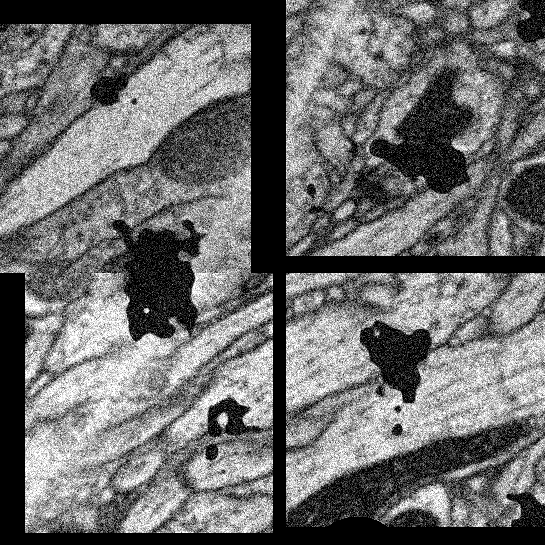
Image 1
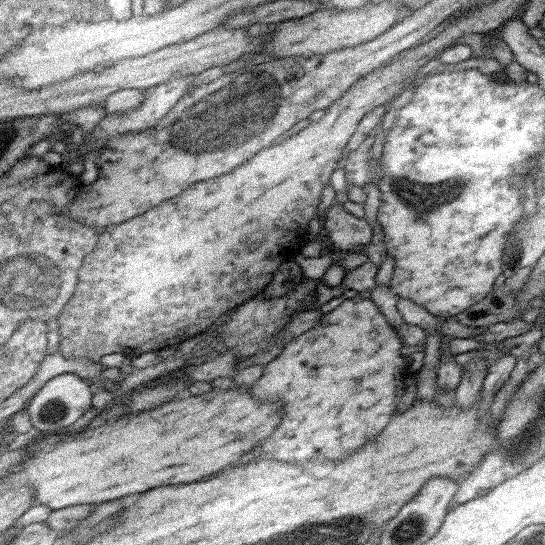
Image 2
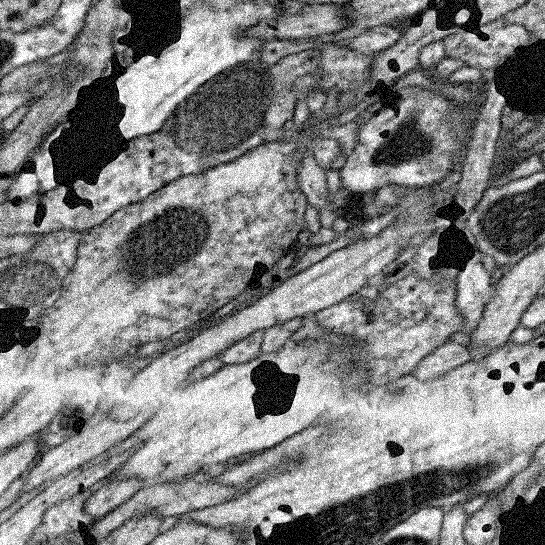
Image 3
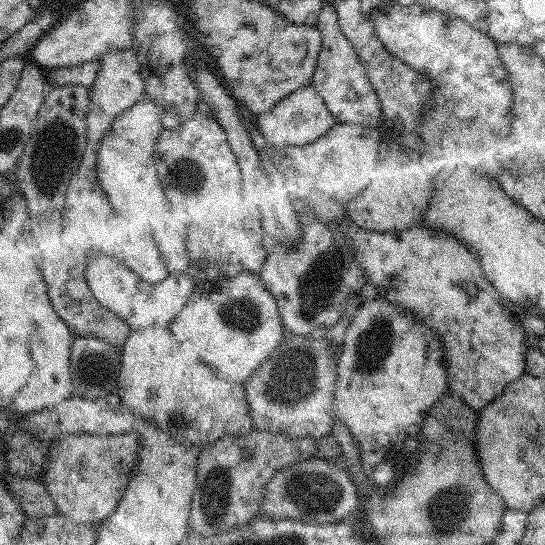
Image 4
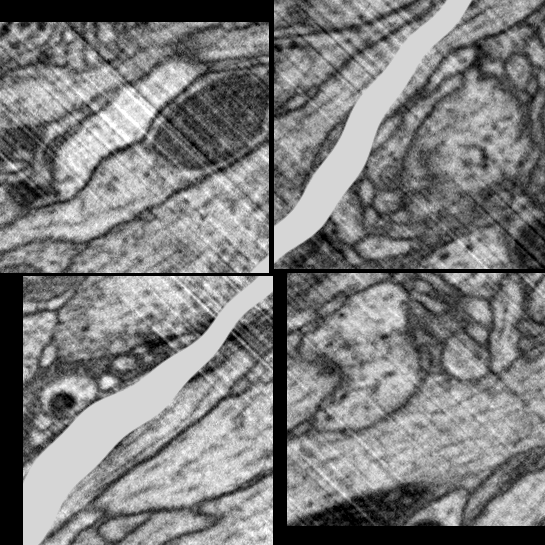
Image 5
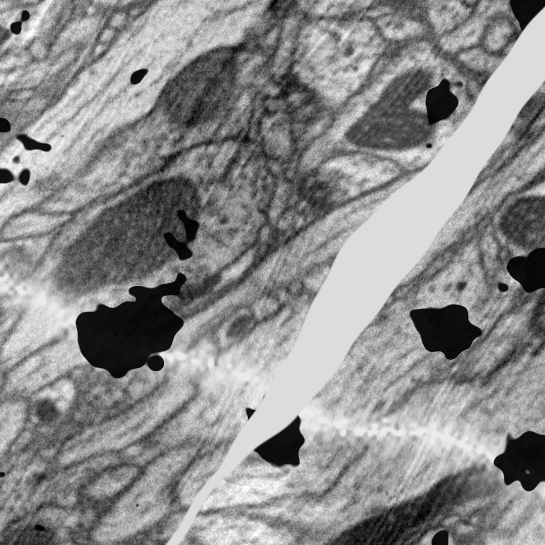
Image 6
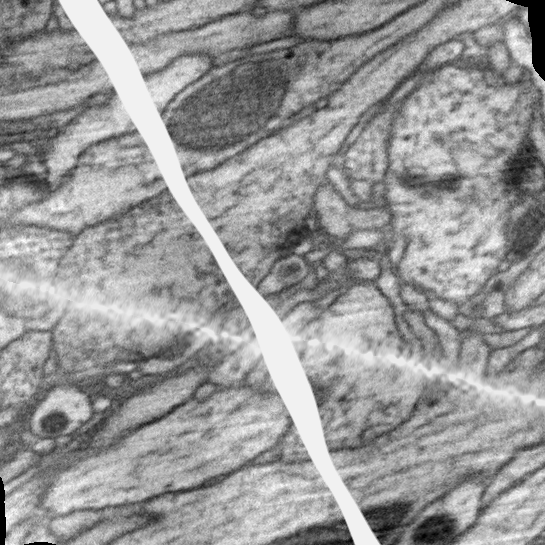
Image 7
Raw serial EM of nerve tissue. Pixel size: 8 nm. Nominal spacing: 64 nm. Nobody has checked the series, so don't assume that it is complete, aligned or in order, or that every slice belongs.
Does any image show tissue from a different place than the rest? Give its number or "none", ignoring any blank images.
4

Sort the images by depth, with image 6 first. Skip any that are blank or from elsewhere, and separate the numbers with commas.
6, 1, 3, 5, 7, 2

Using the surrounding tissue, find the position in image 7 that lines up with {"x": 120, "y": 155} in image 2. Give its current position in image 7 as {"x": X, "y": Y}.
{"x": 97, "y": 158}

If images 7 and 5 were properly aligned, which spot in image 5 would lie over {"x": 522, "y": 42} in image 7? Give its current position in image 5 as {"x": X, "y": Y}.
{"x": 537, "y": 48}

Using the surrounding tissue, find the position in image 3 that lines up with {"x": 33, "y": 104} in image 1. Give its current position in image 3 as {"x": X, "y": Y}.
{"x": 50, "y": 72}

